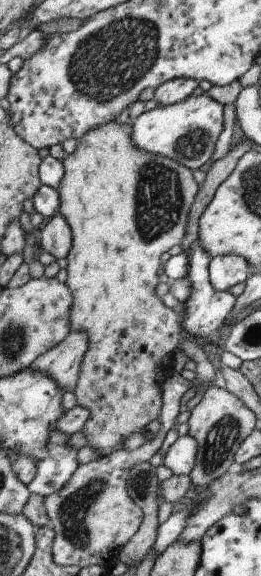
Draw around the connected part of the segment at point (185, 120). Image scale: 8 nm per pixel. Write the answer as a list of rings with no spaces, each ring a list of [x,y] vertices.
[[[204,92],[199,96],[187,96],[171,105],[158,105],[144,111],[132,120],[131,141],[143,151],[168,157],[194,171],[213,155],[222,125],[223,106]]]

